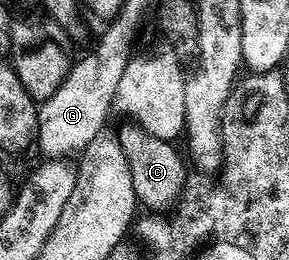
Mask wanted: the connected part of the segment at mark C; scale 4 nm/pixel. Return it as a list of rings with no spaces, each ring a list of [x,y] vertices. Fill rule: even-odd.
[[[125,124],[125,125],[126,126],[122,126],[120,128],[117,127],[116,133],[118,136],[118,143],[120,144],[122,151],[124,152],[124,156],[128,160],[128,168],[132,172],[132,188],[136,192],[136,196],[138,197],[139,203],[141,203],[143,207],[147,206],[147,208],[150,209],[147,211],[150,212],[173,211],[175,207],[179,205],[180,199],[178,199],[178,197],[181,196],[182,189],[184,189],[186,186],[186,170],[188,171],[188,166],[187,163],[184,161],[183,155],[180,153],[180,150],[179,150],[180,155],[178,155],[178,150],[176,147],[174,147],[175,143],[173,141],[167,140],[165,138],[161,138],[160,136],[156,136],[155,134],[148,132],[147,130],[143,129],[142,126],[139,126],[137,124]]]

